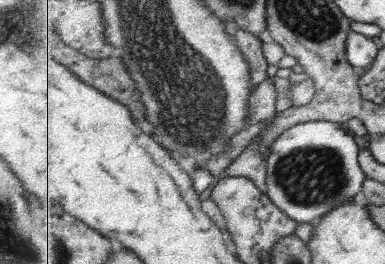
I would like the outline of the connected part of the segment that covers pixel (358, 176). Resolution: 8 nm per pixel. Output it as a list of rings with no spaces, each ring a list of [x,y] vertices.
[[[325,119],[299,123],[281,133],[270,148],[266,194],[291,219],[317,224],[332,210],[362,197],[366,174],[357,156],[359,144],[340,123]]]

